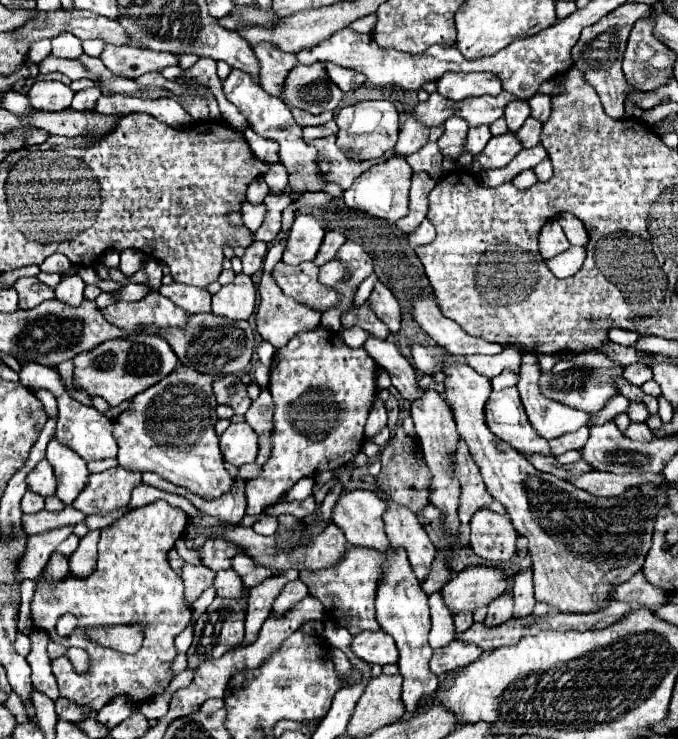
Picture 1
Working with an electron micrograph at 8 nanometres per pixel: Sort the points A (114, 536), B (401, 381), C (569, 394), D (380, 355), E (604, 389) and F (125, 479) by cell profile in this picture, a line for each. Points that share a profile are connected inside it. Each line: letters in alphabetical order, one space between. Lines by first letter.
A
B D
C E
F

